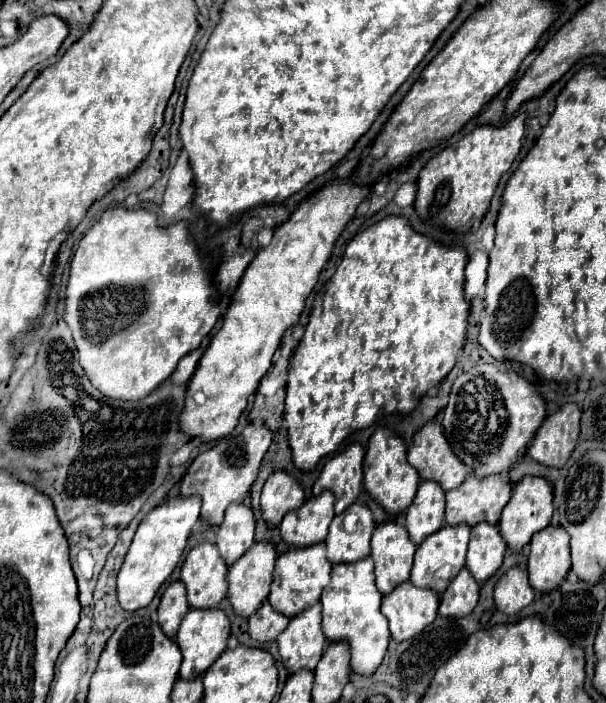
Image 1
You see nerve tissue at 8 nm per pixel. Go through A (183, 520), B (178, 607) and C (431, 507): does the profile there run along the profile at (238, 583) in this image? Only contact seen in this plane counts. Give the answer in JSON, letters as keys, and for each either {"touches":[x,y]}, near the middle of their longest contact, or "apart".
{"A":"apart","B":"apart","C":"apart"}

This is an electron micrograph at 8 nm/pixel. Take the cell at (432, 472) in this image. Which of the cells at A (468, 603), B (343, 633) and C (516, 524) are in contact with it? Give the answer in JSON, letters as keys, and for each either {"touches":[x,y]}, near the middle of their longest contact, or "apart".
{"A":"apart","B":"apart","C":"apart"}

